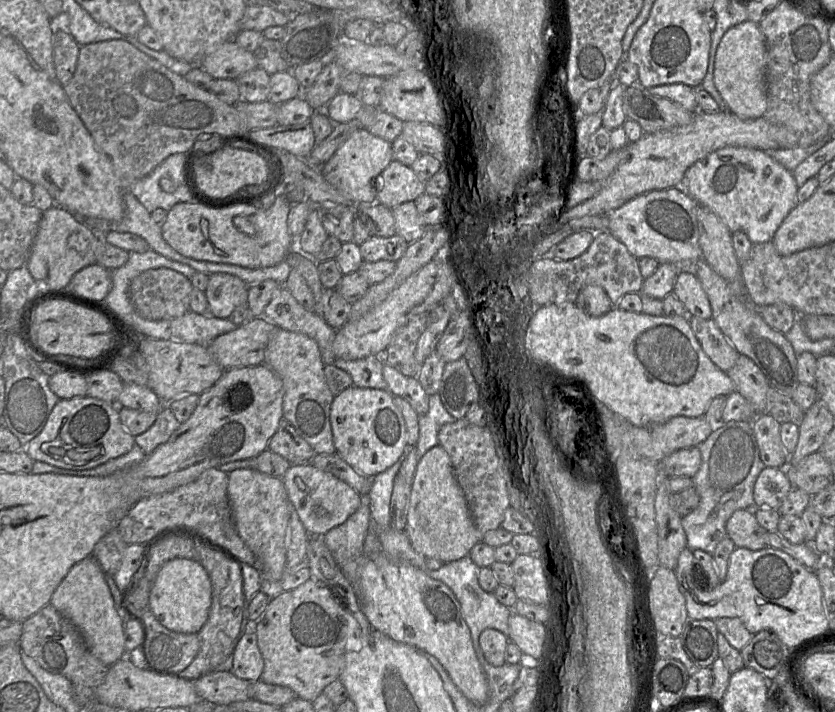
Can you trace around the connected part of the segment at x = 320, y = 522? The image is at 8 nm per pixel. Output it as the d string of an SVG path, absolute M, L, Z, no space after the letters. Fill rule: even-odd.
M311 463L292 464L282 476L288 498L310 536L324 536L343 524L360 506L362 496L347 483Z

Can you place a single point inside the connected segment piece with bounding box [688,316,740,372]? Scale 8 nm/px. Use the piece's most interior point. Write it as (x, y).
(722, 353)

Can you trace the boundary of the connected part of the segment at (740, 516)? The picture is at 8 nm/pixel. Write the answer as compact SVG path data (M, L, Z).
M752 509L733 512L726 523L728 537L736 547L760 550L767 547L767 532L756 520Z

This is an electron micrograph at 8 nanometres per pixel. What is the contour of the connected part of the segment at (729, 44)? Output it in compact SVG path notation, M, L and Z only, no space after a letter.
M746 20L724 33L715 54L714 84L729 111L743 120L763 117L767 110L766 65L766 40L759 23Z

